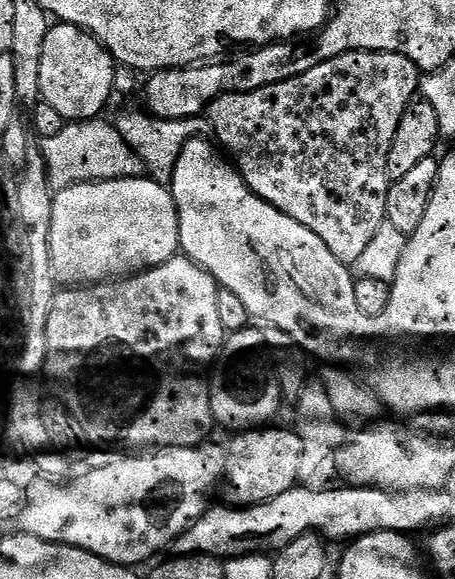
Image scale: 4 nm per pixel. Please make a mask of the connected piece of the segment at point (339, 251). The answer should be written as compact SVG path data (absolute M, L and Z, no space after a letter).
M344 52L330 60L319 62L319 66L303 74L268 84L259 90L223 92L219 98L210 102L207 109L207 124L211 132L213 128L214 134L217 135L216 143L228 153L237 171L256 196L263 198L283 214L295 218L295 222L307 226L307 230L319 234L319 238L327 242L327 250L331 250L335 258L339 258L346 266L353 266L356 265L359 254L363 254L363 249L375 236L375 230L386 223L387 194L391 183L389 179L391 142L395 138L395 130L399 130L399 118L403 118L403 110L407 110L407 106L418 95L421 78L422 73L415 66L415 62L411 62L411 58L407 58L402 52Z

